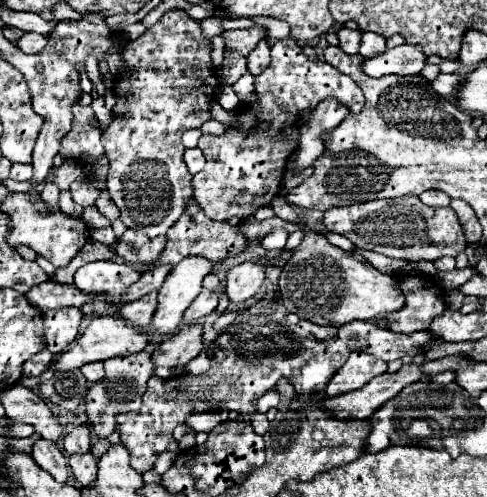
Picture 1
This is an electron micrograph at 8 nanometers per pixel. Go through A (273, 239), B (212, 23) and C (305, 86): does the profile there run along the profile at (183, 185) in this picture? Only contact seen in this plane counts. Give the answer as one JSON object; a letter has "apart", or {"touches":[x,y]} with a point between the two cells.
{"A":"apart","B":{"touches":[202,34]},"C":{"touches":[192,186]}}

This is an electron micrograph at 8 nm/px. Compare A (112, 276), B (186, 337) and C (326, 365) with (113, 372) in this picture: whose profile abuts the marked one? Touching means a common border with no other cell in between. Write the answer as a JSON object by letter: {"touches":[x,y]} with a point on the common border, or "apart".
{"A":"apart","B":{"touches":[152,354]},"C":{"touches":[139,407]}}

